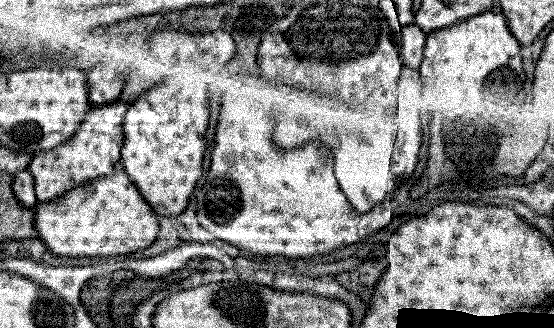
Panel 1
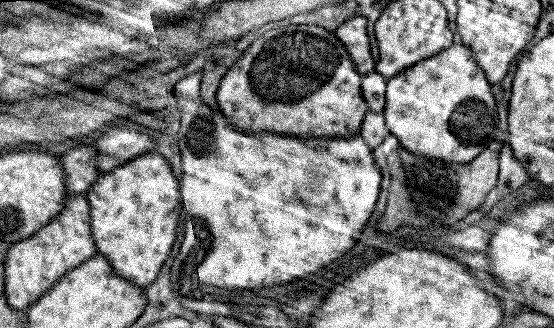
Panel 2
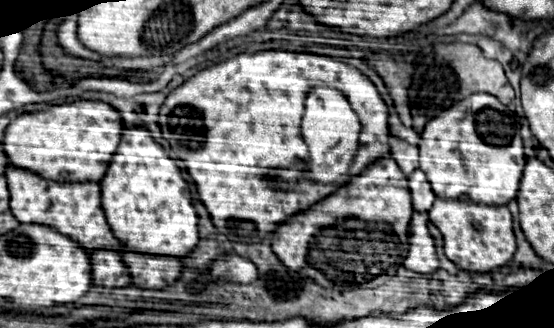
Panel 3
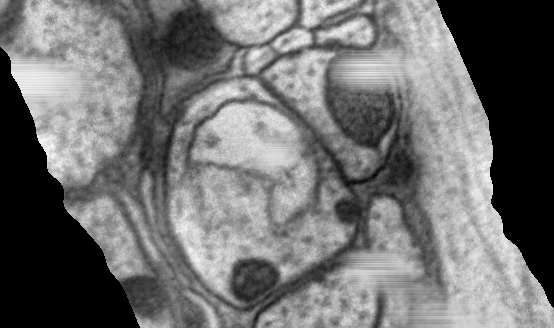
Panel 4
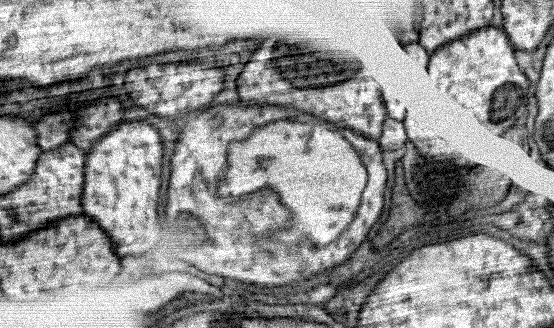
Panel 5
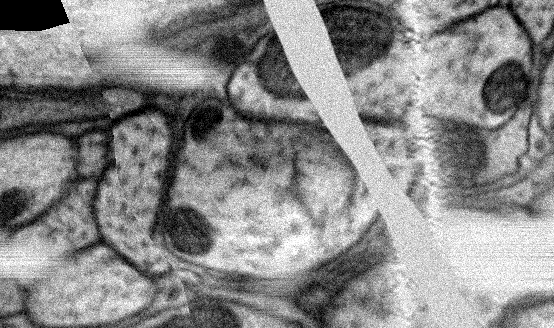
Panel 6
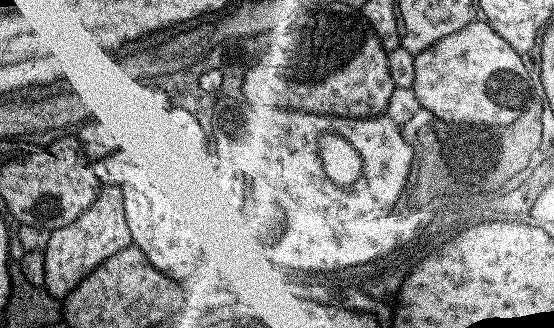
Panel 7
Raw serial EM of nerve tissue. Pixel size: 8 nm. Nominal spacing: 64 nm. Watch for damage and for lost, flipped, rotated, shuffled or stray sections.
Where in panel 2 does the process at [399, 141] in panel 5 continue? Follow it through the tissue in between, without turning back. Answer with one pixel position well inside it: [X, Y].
[373, 131]

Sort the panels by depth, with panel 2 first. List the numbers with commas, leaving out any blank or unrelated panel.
2, 7, 6, 3, 1, 4, 5

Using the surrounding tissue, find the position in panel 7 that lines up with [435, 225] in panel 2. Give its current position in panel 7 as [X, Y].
[474, 191]

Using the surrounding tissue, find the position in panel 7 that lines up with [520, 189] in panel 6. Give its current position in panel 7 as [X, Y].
[525, 193]

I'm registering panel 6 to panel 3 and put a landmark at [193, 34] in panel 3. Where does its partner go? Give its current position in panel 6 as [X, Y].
[234, 311]

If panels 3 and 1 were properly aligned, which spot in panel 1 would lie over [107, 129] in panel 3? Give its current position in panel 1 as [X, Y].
[149, 221]

